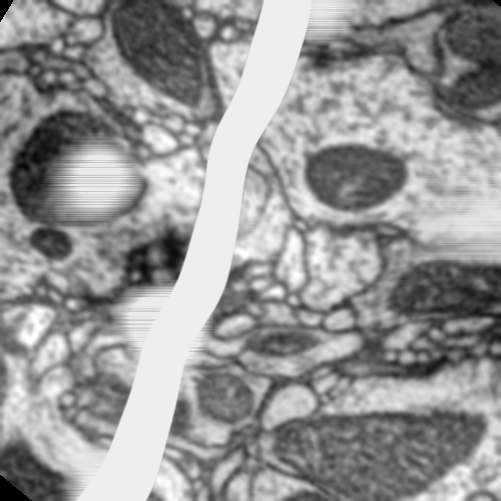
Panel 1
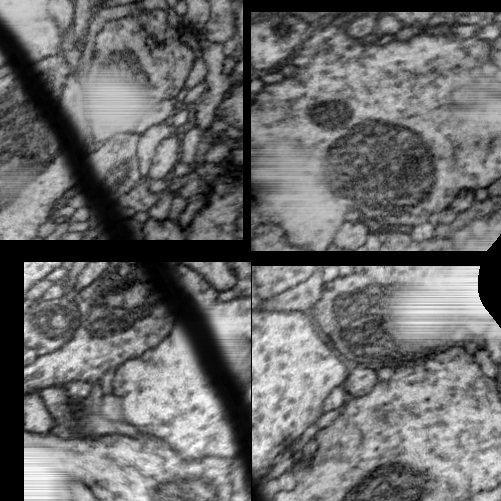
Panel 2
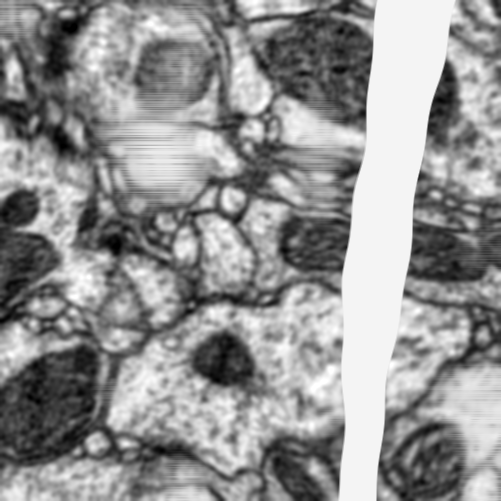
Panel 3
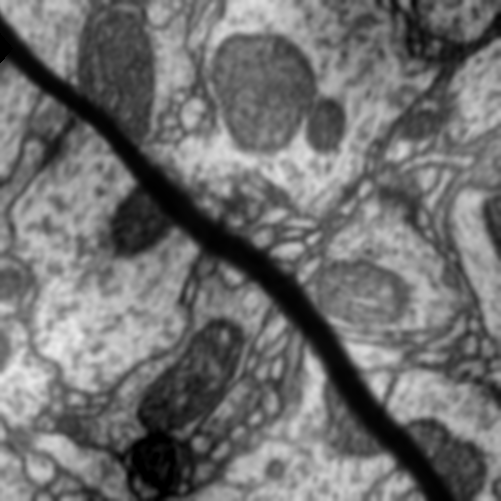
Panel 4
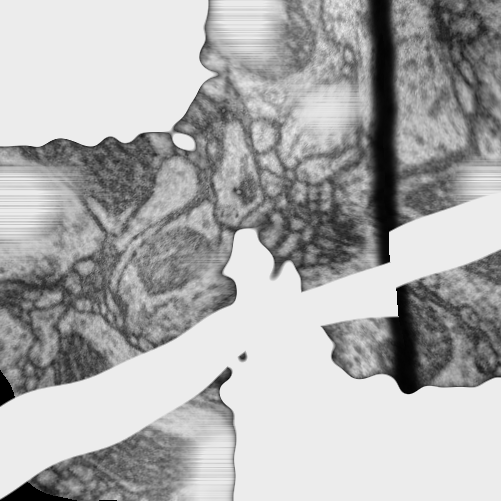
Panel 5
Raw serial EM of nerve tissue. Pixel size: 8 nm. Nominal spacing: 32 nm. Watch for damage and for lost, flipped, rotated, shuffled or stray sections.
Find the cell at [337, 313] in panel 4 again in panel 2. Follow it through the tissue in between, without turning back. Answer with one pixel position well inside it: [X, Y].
[131, 66]

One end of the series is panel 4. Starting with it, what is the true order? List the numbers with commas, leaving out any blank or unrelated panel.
4, 3, 5, 2, 1

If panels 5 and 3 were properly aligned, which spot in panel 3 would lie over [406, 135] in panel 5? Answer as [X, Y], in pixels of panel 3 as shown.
[140, 382]

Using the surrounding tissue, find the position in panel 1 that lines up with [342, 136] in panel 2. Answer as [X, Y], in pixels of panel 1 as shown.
[62, 223]

